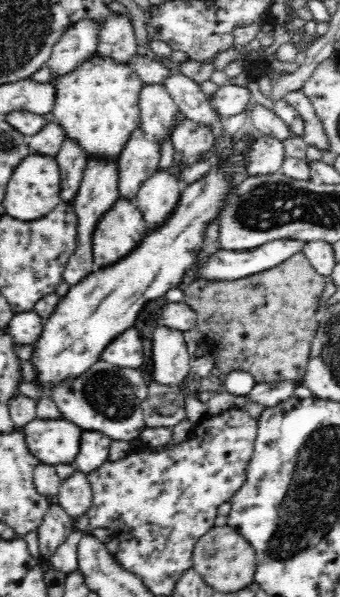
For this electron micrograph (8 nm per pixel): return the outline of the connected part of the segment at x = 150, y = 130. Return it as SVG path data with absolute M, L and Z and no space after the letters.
M144 86L139 99L142 133L164 146L179 124L179 108L165 86Z

